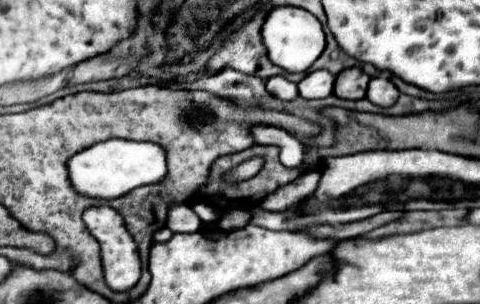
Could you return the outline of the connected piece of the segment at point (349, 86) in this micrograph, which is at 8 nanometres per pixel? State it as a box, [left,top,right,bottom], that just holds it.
[335,67,369,99]

